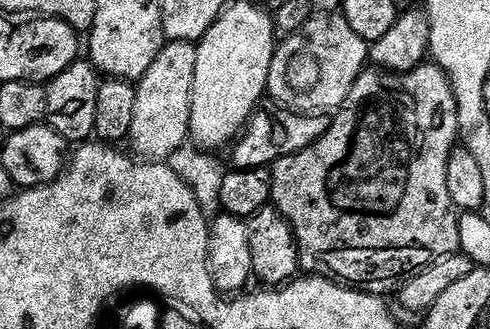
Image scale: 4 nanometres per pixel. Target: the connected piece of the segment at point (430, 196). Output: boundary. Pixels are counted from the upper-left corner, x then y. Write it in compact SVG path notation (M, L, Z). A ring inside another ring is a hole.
M432 62L421 64L404 74L386 74L381 70L366 70L351 86L351 94L336 112L332 113L329 129L323 138L319 138L307 150L299 150L299 154L291 154L279 158L271 166L273 181L272 207L276 208L297 239L297 249L301 255L301 268L306 273L315 276L332 278L346 286L374 294L396 293L405 287L409 277L421 269L445 259L447 256L458 255L459 242L459 213L451 202L451 193L447 190L447 162L454 148L458 147L459 114L451 82L440 66Z

